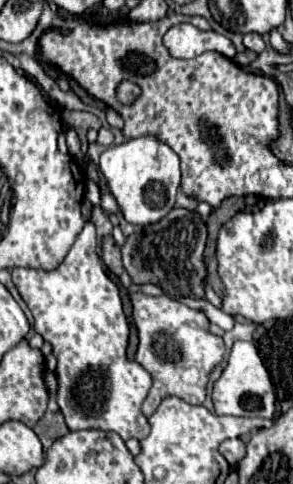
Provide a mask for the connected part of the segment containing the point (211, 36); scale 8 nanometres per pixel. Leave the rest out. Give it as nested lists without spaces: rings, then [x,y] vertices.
[[[189,23],[173,26],[165,34],[163,44],[167,46],[169,54],[177,59],[192,59],[207,50],[215,50],[227,58],[235,58],[235,46],[229,38],[213,30],[203,32]]]

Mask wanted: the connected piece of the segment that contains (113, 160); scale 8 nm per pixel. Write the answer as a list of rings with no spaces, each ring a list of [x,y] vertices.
[[[139,136],[109,146],[99,158],[99,170],[129,224],[147,226],[159,222],[175,204],[181,180],[179,156],[155,136]]]

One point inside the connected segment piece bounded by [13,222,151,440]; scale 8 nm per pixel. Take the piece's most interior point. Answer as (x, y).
(77, 309)

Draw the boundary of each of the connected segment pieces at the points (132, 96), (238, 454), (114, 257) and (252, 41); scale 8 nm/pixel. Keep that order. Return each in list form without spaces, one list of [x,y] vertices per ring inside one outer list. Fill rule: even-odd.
[[[123,80],[123,82],[117,86],[117,100],[119,100],[121,104],[125,104],[125,106],[133,104],[133,102],[139,98],[139,94],[141,94],[139,86],[133,84],[133,82],[129,82],[129,80]]]
[[[233,438],[233,440],[225,440],[219,448],[219,452],[227,458],[227,462],[231,466],[237,466],[241,460],[243,460],[243,454],[245,454],[245,444],[239,440],[239,438]]]
[[[107,236],[107,238],[103,240],[103,262],[105,262],[105,266],[107,266],[115,276],[121,276],[121,272],[123,272],[121,250],[119,250],[119,246],[113,242],[111,236]]]
[[[249,32],[249,34],[245,34],[245,36],[243,36],[243,44],[245,44],[249,50],[257,52],[257,54],[265,50],[265,42],[263,42],[261,34],[255,34],[255,32]]]

